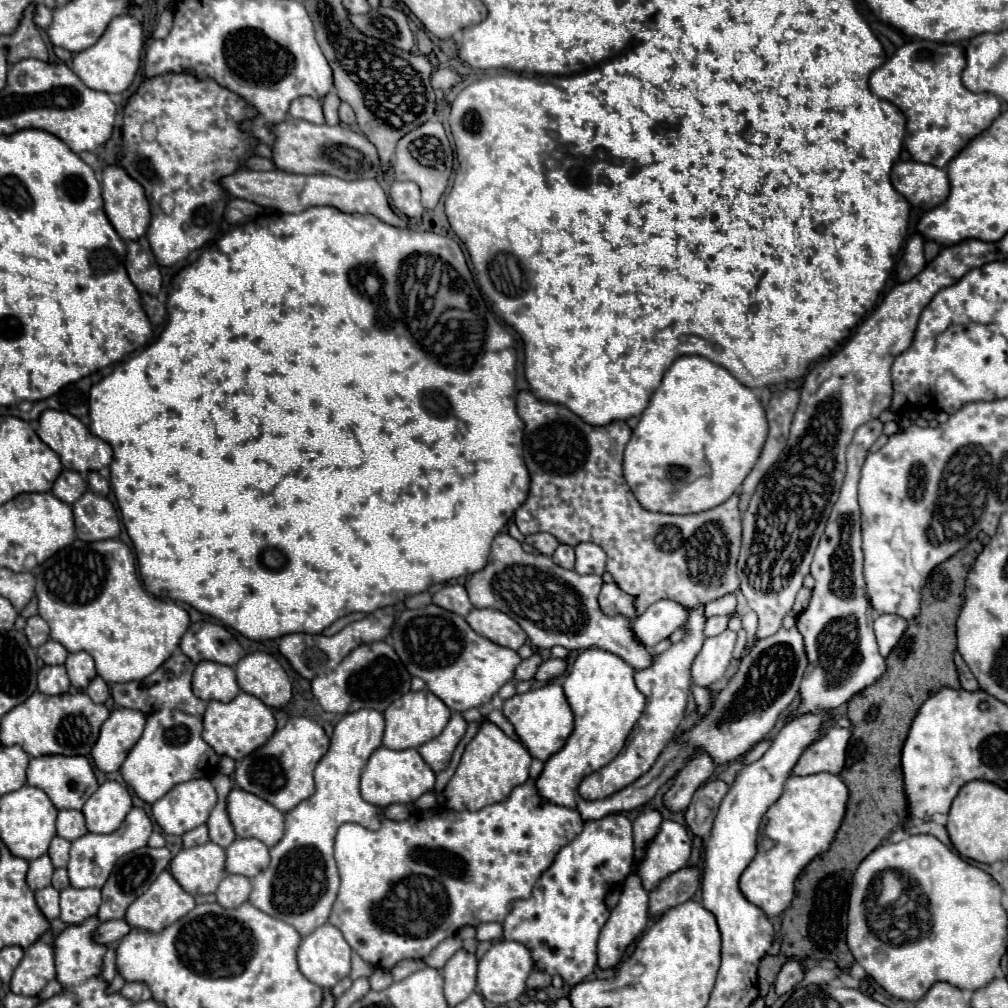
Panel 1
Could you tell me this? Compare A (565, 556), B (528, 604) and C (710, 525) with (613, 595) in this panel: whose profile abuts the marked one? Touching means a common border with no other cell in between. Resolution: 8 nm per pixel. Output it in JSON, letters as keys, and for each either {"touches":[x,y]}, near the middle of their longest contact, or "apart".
{"A":"apart","B":{"touches":[607,612]},"C":{"touches":[627,593]}}

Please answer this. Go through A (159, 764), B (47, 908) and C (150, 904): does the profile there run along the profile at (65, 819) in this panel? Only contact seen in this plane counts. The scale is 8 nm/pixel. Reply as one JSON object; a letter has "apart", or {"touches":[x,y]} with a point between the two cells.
{"A":"apart","B":"apart","C":"apart"}

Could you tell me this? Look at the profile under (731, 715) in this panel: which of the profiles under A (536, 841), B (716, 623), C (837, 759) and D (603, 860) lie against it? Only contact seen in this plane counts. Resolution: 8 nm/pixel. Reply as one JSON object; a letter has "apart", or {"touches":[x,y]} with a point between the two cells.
{"A":{"touches":[579,813]},"B":"apart","C":"apart","D":{"touches":[606,815]}}

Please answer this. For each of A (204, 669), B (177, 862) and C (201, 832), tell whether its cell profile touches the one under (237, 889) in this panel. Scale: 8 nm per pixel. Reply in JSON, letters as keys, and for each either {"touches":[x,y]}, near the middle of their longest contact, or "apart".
{"A":"apart","B":{"touches":[219,882]},"C":"apart"}

